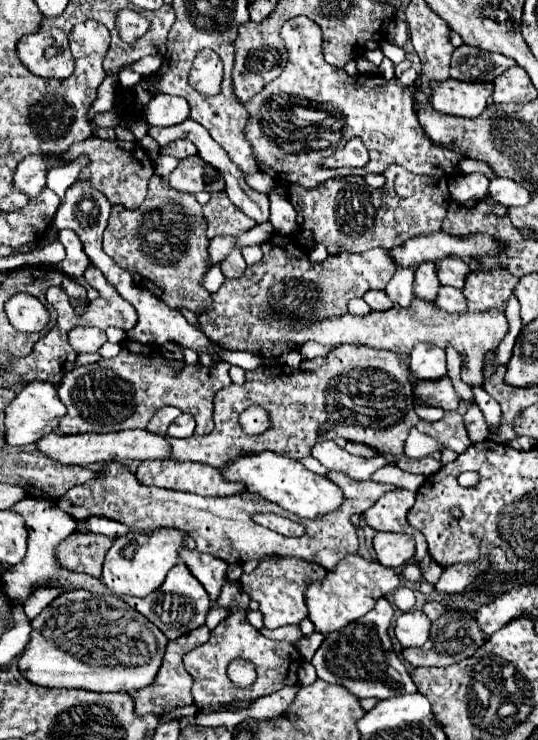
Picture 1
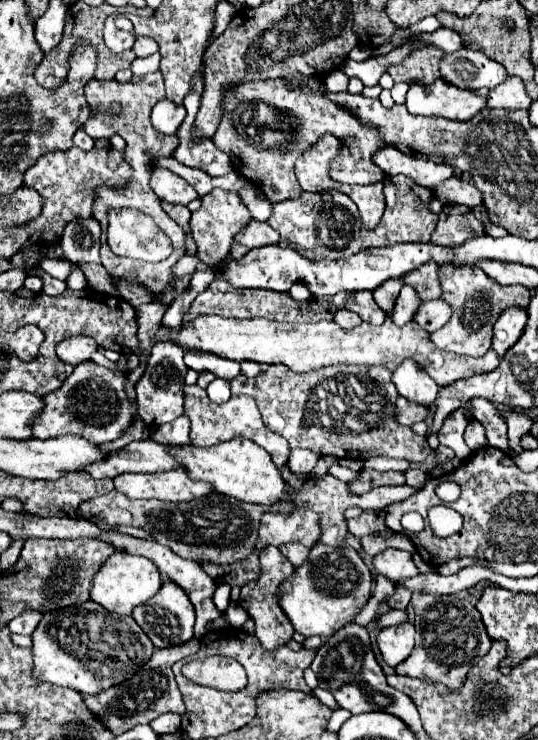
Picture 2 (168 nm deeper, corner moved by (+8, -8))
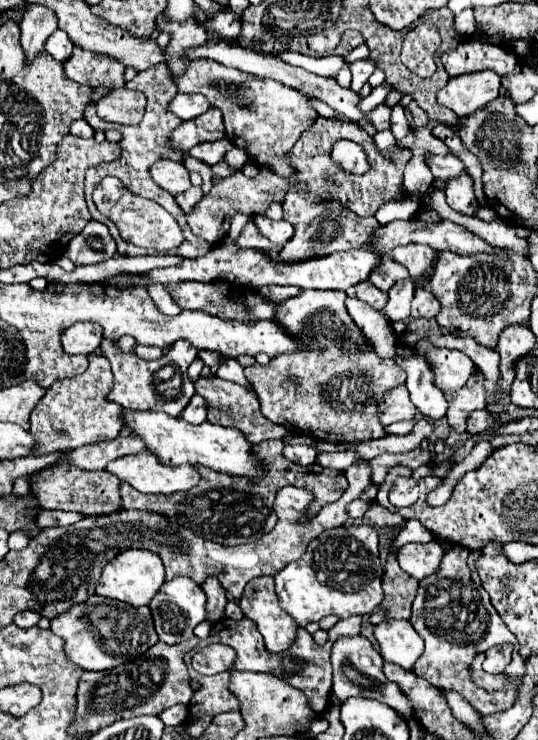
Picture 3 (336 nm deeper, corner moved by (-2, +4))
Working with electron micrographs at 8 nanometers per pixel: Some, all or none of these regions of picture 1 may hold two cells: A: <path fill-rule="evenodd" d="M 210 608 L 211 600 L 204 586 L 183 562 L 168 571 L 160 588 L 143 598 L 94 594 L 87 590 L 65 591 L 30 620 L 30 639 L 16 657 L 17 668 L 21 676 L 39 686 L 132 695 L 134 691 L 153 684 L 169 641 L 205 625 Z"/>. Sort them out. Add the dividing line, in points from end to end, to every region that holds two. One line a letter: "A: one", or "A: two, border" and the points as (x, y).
A: two, border (116, 597), (119, 597), (147, 617), (169, 640)

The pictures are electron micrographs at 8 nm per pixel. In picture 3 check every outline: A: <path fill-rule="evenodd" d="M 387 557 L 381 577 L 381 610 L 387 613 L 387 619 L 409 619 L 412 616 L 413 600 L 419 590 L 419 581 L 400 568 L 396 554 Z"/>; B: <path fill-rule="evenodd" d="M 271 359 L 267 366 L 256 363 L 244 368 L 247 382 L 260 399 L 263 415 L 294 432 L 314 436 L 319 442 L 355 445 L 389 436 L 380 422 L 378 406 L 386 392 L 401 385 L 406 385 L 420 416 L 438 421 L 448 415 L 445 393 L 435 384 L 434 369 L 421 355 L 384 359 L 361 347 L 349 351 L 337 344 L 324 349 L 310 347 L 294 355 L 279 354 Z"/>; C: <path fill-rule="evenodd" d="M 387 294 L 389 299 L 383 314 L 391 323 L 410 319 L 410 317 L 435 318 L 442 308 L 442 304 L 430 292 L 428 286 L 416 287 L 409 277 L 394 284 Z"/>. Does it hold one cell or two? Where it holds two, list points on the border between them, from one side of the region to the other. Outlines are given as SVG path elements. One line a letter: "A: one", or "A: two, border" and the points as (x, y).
A: one
B: two, border (395, 359), (394, 362), (406, 376), (405, 384)
C: two, border (416, 287), (411, 299), (411, 316)

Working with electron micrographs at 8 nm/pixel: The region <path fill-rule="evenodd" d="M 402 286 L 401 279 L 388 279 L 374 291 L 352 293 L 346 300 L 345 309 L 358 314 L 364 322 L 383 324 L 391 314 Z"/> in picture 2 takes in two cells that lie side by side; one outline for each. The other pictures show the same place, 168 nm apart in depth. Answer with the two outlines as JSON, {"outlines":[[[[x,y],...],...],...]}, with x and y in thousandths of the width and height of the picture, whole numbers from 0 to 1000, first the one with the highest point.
{"outlines":[[[[721,377],[717,381],[706,384],[704,389],[697,389],[697,392],[691,393],[701,414],[704,414],[708,420],[716,422],[717,426],[727,424],[736,409],[736,401],[743,397],[747,386],[749,382],[745,377]]],[[[691,393],[654,396],[643,405],[641,418],[660,422],[677,435],[695,439],[712,438],[721,427],[701,414]]]]}

